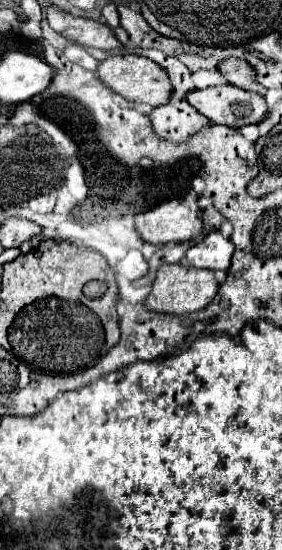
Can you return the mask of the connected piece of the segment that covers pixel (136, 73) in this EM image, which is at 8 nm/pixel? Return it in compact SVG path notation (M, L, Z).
M117 54L117 56L109 56L107 60L101 60L97 66L97 76L103 80L105 86L109 86L113 92L117 92L129 102L161 106L169 100L171 94L171 84L165 70L159 68L153 60L137 54Z

